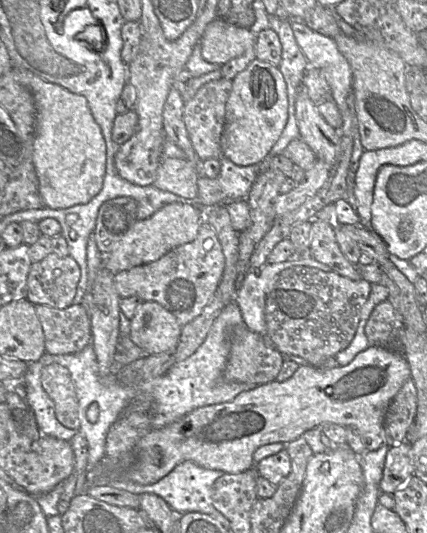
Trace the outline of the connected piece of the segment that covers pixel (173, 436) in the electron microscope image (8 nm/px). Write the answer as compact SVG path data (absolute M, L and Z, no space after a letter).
M370 346L347 365L320 369L301 365L286 381L272 381L237 395L232 401L203 406L177 421L151 430L135 446L130 465L122 473L138 484L152 484L178 464L192 461L224 473L239 473L254 466L253 454L263 445L288 444L324 423L354 427L368 452L384 443L384 419L390 402L411 378L405 356Z

